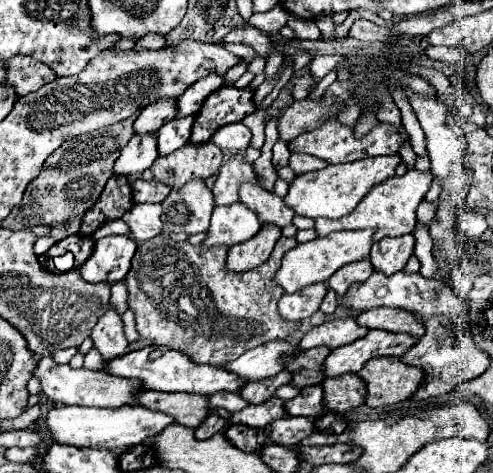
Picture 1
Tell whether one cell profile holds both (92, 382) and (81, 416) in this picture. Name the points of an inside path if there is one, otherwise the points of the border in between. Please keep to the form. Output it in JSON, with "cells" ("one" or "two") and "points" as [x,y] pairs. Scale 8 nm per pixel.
{"cells":"two","points":[[55,404],[62,404],[63,406],[79,405],[84,407],[95,408],[118,408],[122,405],[137,404]]}

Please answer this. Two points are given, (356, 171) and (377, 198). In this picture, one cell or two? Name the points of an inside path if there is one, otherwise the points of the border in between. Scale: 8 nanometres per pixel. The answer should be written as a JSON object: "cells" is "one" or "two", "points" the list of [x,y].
{"cells":"two","points":[[315,220],[319,218],[339,219],[340,217],[348,216],[376,185],[379,185],[382,181],[387,181],[390,177],[394,177],[395,174]]}

